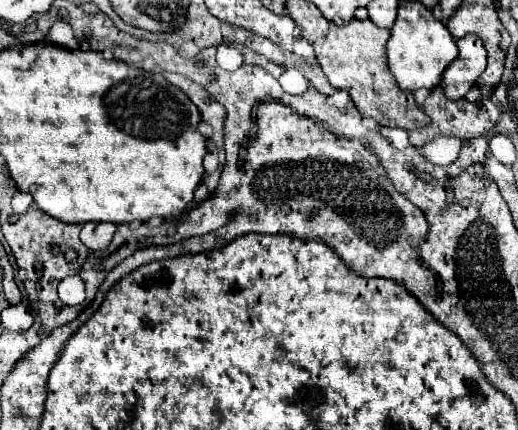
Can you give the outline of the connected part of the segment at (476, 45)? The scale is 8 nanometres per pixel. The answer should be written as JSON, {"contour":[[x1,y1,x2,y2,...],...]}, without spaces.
{"contour":[[476,35,456,39,458,59,450,63,444,75,444,93,448,99,462,99,486,69,486,49]]}

